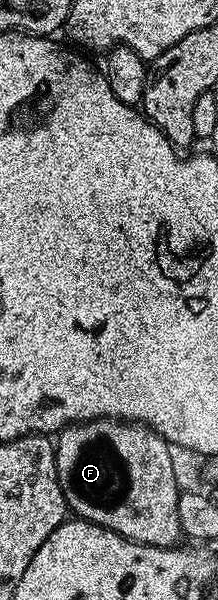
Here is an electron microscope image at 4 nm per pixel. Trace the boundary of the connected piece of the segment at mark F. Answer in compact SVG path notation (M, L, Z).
M95 418L92 422L75 422L58 431L55 443L55 463L61 492L68 507L84 522L117 532L122 538L146 546L177 546L184 537L181 516L177 516L177 500L181 493L175 475L172 447L155 430L137 422L121 422L113 418Z

